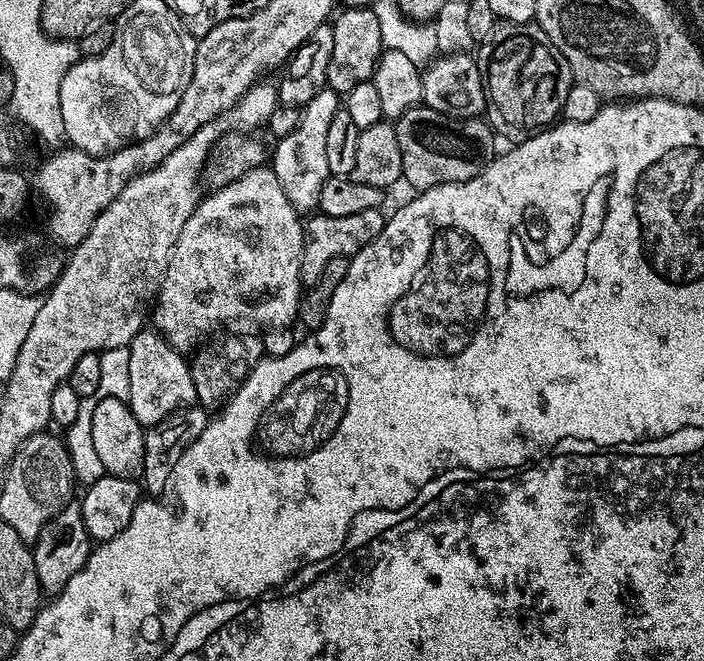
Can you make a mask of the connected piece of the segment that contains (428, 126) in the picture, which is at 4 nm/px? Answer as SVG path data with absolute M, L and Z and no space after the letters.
M417 106L411 108L400 119L395 121L396 133L398 134L398 146L402 146L402 177L403 183L409 184L412 190L437 188L443 184L461 184L470 178L474 178L484 167L494 159L492 152L492 140L494 132L491 127L484 125L485 121L480 118L471 120L458 120L454 116L447 116L433 108Z

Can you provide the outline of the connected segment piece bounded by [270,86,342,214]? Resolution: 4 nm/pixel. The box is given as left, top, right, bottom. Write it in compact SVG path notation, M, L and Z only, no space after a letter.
M325 86L321 92L314 94L314 98L310 98L308 104L303 105L296 122L296 129L275 141L276 153L273 156L271 153L270 167L297 213L311 213L318 205L318 194L324 181L329 177L326 166L326 133L330 121L341 106L341 93Z

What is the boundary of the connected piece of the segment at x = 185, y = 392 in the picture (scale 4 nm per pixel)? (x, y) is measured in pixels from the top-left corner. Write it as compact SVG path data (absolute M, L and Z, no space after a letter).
M142 330L127 348L130 350L130 394L126 403L140 424L161 424L171 412L197 403L189 361L167 344L159 332Z

